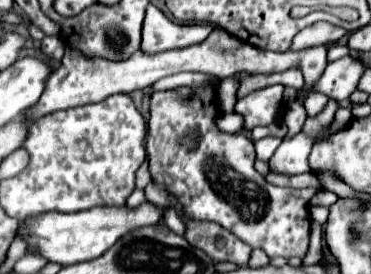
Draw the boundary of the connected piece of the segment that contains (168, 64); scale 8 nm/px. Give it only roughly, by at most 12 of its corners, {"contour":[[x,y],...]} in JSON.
{"contour":[[224,29],[128,61],[66,47],[26,119],[148,89],[180,71],[218,79],[298,65],[306,87],[326,47],[262,51]]}

